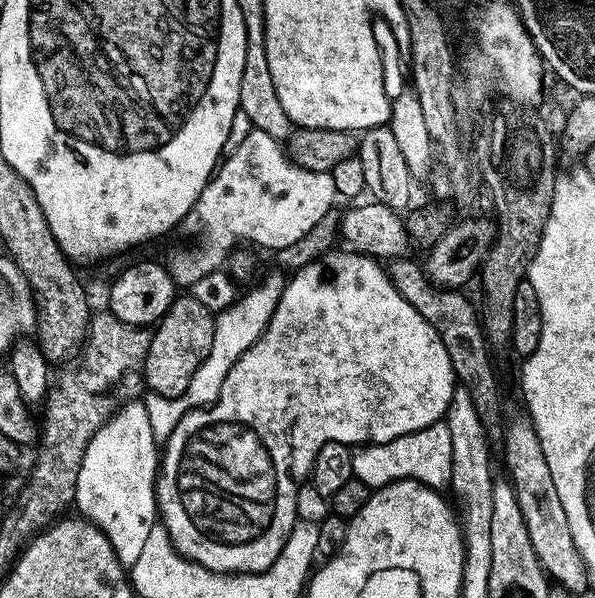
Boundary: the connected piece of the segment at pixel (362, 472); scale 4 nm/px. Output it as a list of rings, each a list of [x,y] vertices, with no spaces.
[[[441,420],[430,428],[422,428],[413,434],[398,436],[389,442],[377,442],[357,449],[352,455],[352,472],[355,478],[362,480],[370,488],[379,488],[397,482],[400,478],[413,478],[415,482],[423,482],[434,490],[443,491],[452,481],[452,453],[447,421]]]

